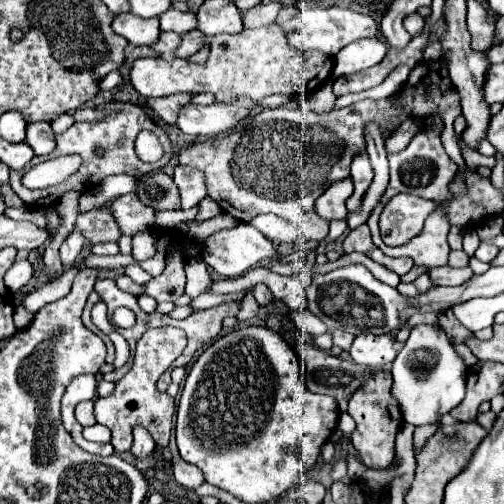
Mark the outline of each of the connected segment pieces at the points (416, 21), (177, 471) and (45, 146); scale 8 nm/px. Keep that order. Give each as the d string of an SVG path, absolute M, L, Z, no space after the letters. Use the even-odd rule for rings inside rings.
M412 12L412 14L406 16L406 20L404 20L404 28L406 28L412 36L416 36L416 34L420 34L422 28L424 28L424 18L422 18L418 12Z
M180 460L180 462L174 464L174 478L184 488L192 488L192 490L206 482L204 476L202 476L202 472L200 472L200 468L198 466L192 466L192 464L184 462L184 460Z
M42 122L28 124L26 144L30 144L36 154L50 154L56 148L54 132L52 132L50 124L42 124Z

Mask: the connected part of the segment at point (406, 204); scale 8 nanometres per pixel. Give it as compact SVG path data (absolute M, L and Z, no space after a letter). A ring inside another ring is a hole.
M400 193L394 196L380 214L380 233L386 246L406 244L422 232L426 216L436 208L434 202L414 195Z

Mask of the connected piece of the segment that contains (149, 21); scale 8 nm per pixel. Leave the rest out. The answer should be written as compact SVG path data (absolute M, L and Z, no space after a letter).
M132 12L118 14L112 22L112 28L134 46L152 46L160 38L158 18L140 18Z

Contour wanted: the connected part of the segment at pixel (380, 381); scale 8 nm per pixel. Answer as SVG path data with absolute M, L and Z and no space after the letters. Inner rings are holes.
M388 370L372 374L358 392L350 398L348 414L354 418L356 428L352 432L352 444L358 450L360 460L368 468L386 468L392 464L396 452L394 452L394 436L402 424L402 410L398 408L398 400L394 400L392 392L392 374Z

